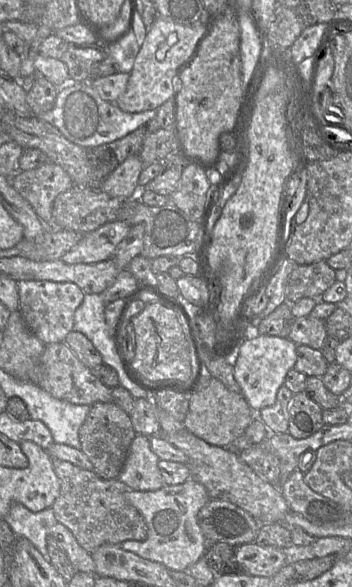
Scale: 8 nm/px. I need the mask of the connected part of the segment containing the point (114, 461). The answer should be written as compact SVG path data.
M114 402L93 404L79 429L80 450L89 458L93 471L103 479L117 479L129 447L136 436L130 415Z

